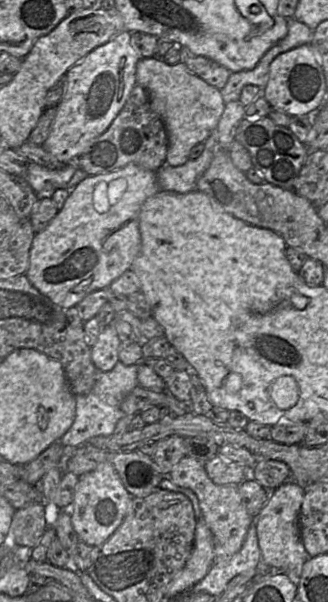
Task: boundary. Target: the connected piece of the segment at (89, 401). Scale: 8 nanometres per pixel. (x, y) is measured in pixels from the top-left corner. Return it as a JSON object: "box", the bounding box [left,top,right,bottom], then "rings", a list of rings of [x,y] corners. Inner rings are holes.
{"box":[58,360,138,453],"rings":[[[120,360],[110,371],[97,369],[95,384],[91,391],[85,395],[75,395],[76,416],[69,430],[58,441],[68,453],[73,452],[80,445],[96,436],[110,436],[114,433],[118,421],[126,413],[121,409],[124,398],[138,386],[137,380],[138,364],[125,365]]]}

